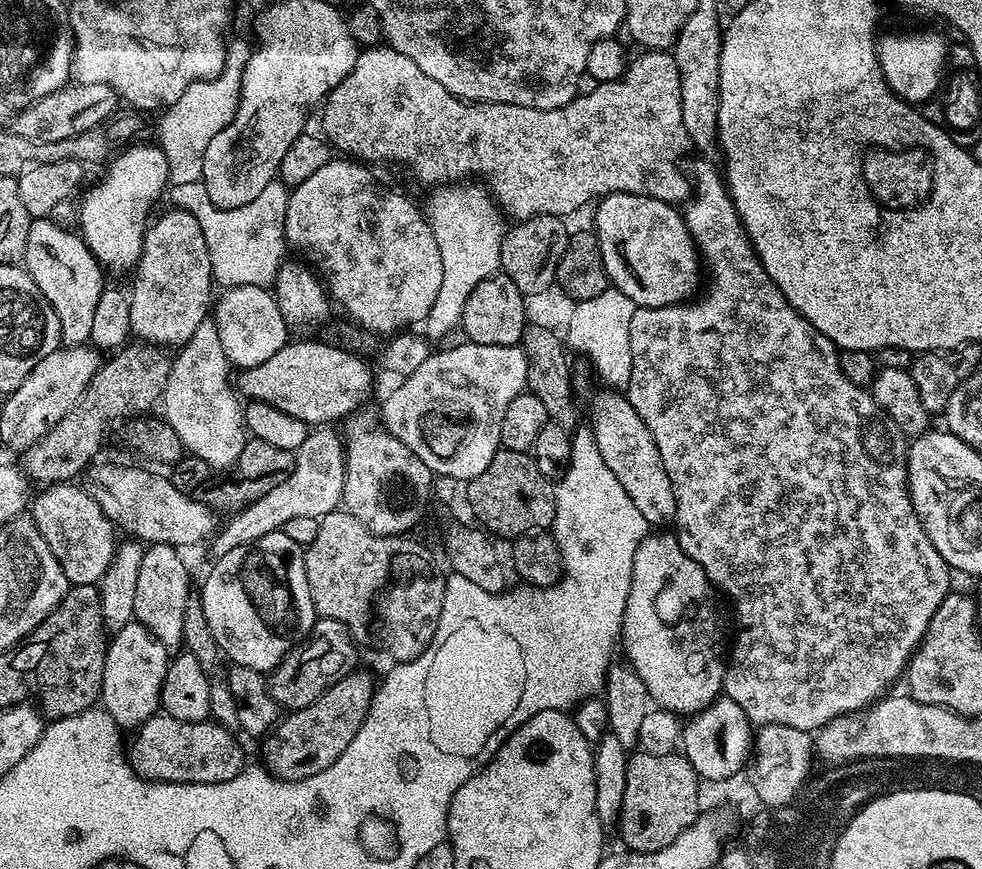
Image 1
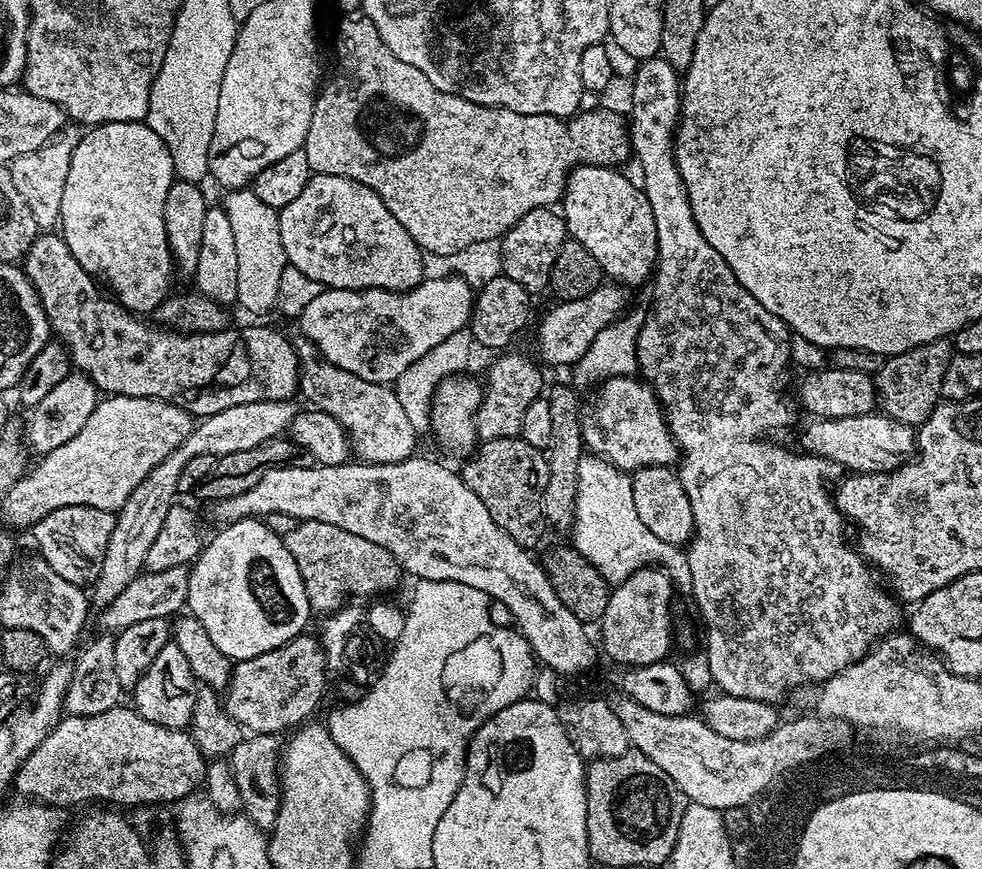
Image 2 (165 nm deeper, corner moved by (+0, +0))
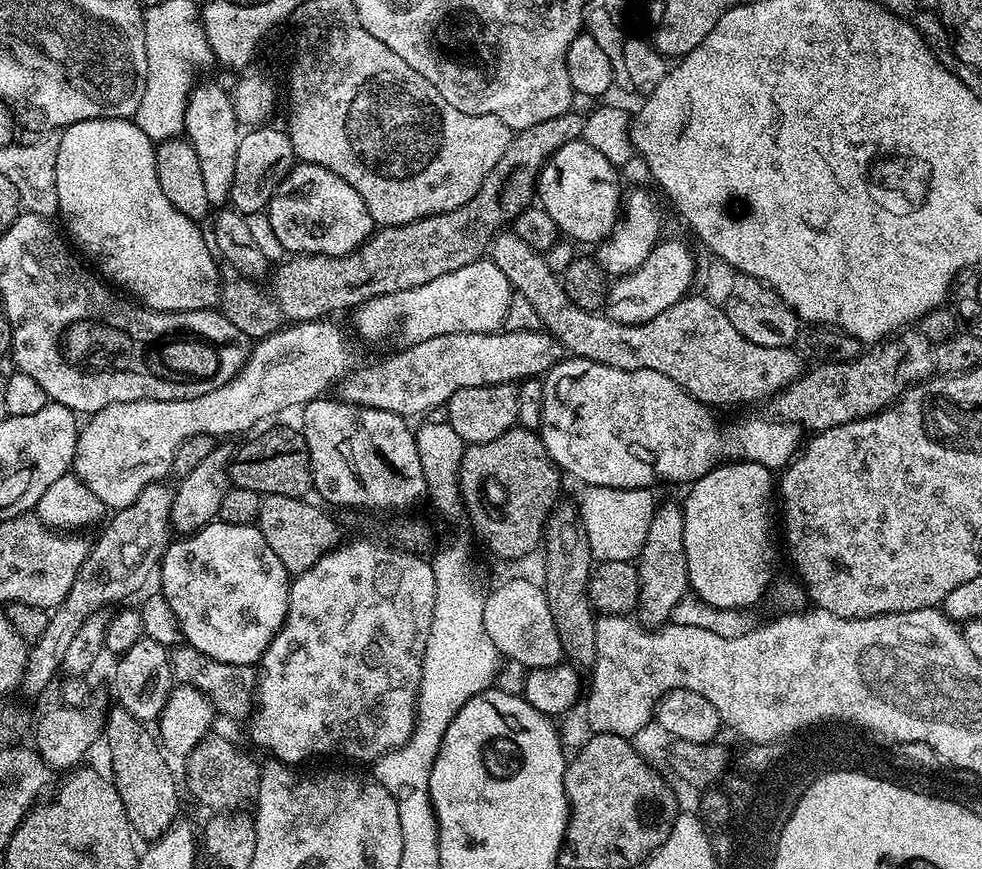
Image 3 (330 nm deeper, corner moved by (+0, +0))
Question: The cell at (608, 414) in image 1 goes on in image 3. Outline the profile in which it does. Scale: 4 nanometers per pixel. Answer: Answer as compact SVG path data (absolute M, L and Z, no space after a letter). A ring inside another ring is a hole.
M749 460L725 462L719 468L710 470L705 476L698 478L687 492L688 497L682 500L682 534L685 536L689 589L698 599L714 608L751 609L751 604L756 604L763 598L768 583L769 588L773 583L772 567L776 564L776 544L772 541L773 469Z

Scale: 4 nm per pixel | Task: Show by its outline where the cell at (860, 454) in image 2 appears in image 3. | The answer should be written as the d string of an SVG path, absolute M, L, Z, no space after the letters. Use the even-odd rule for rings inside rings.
M572 356L553 365L543 381L544 405L538 429L540 441L561 473L568 475L569 472L584 486L593 483L624 489L652 488L659 480L688 486L721 464L738 460L783 470L797 455L802 444L800 425L789 424L779 418L740 420L737 424L728 424L720 429L709 405L694 399L669 376L658 374L658 370L618 370L614 366L602 366L584 357Z

